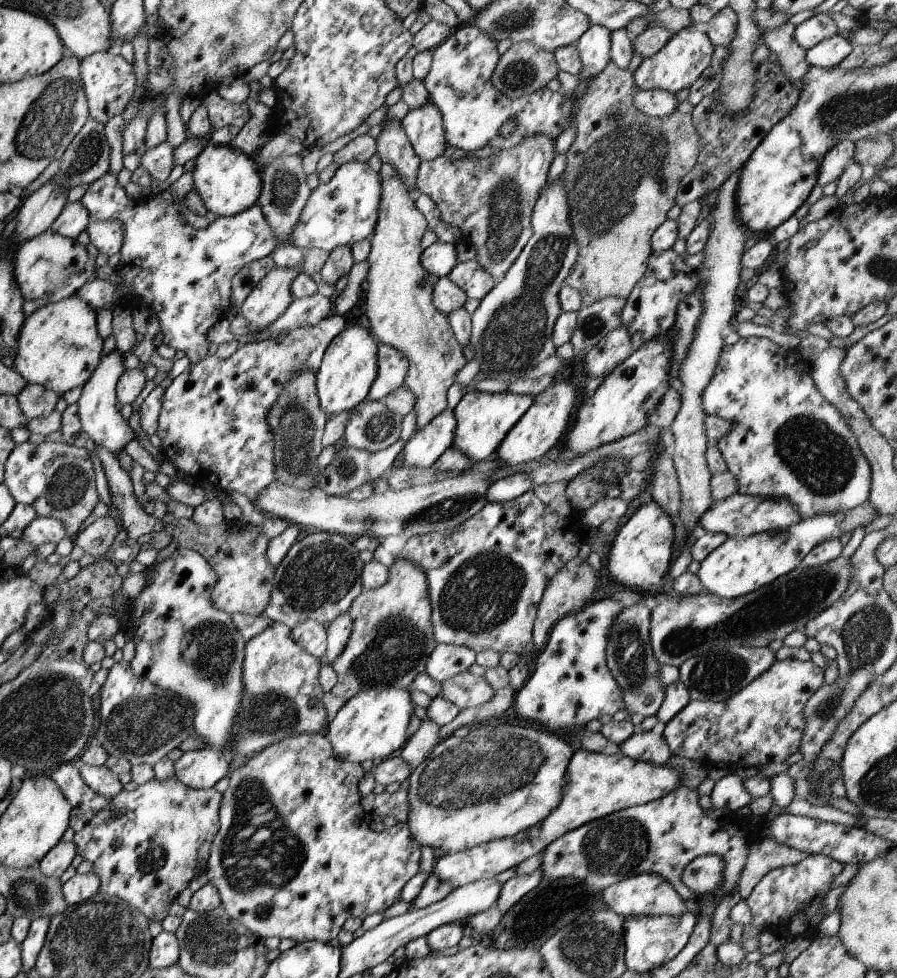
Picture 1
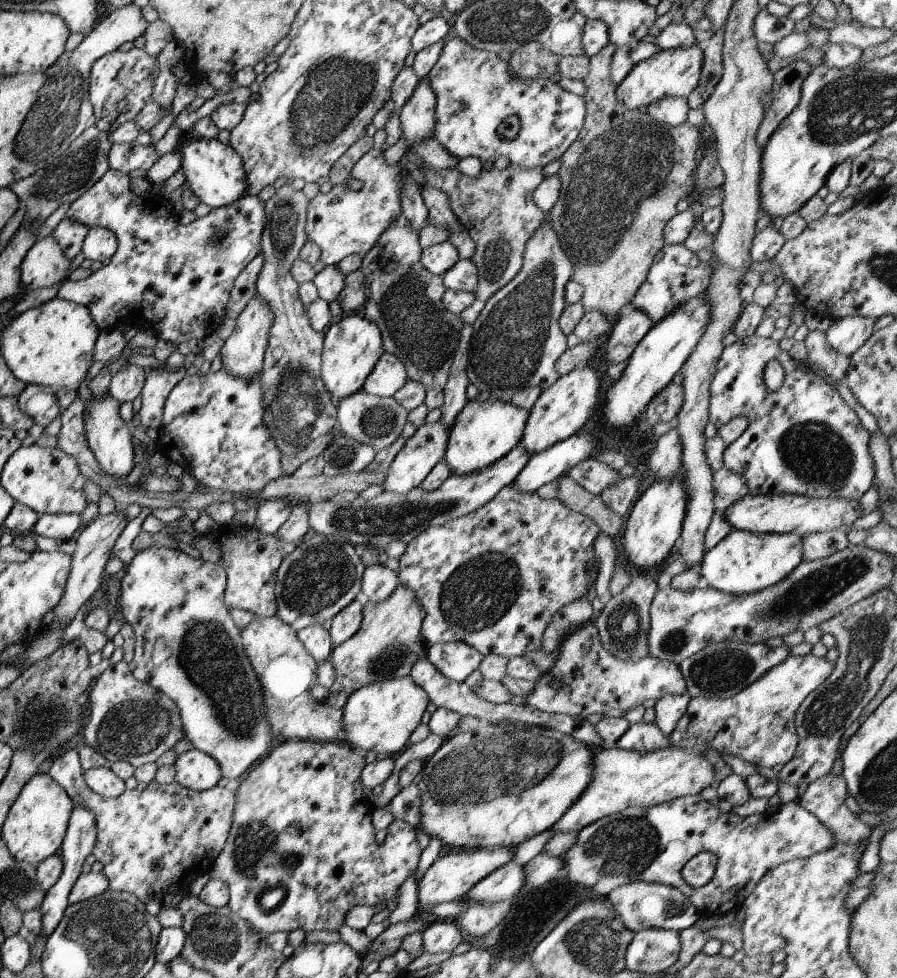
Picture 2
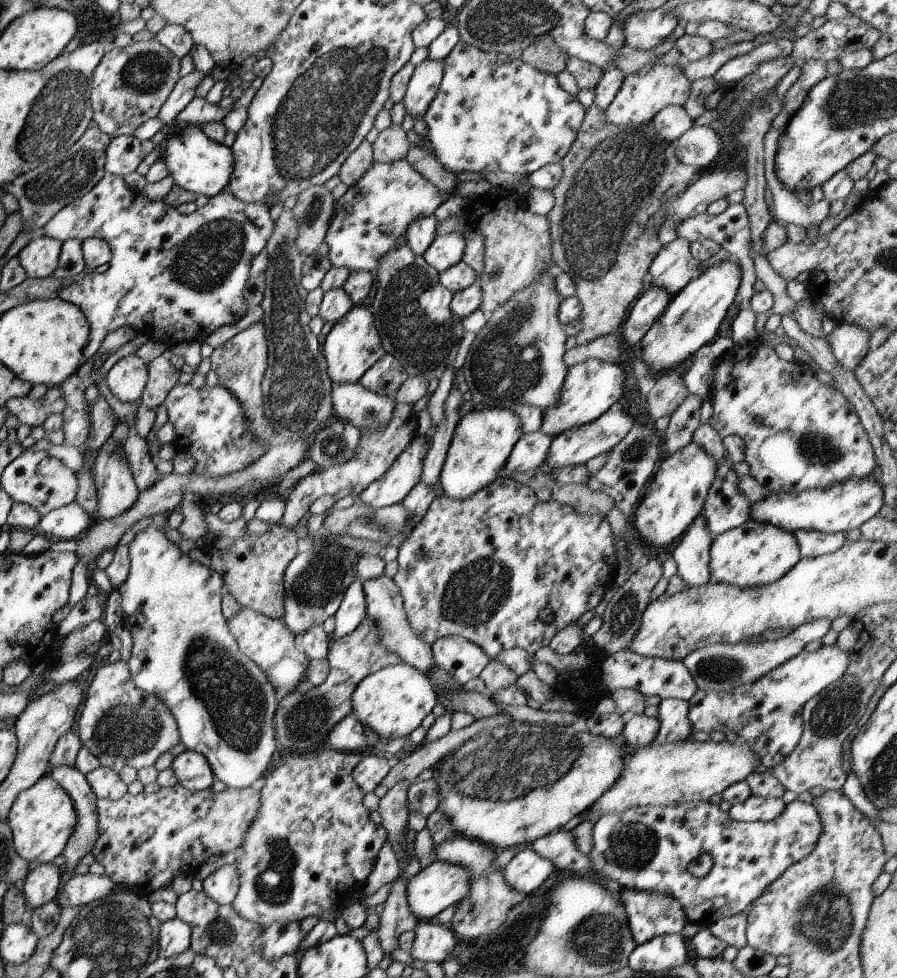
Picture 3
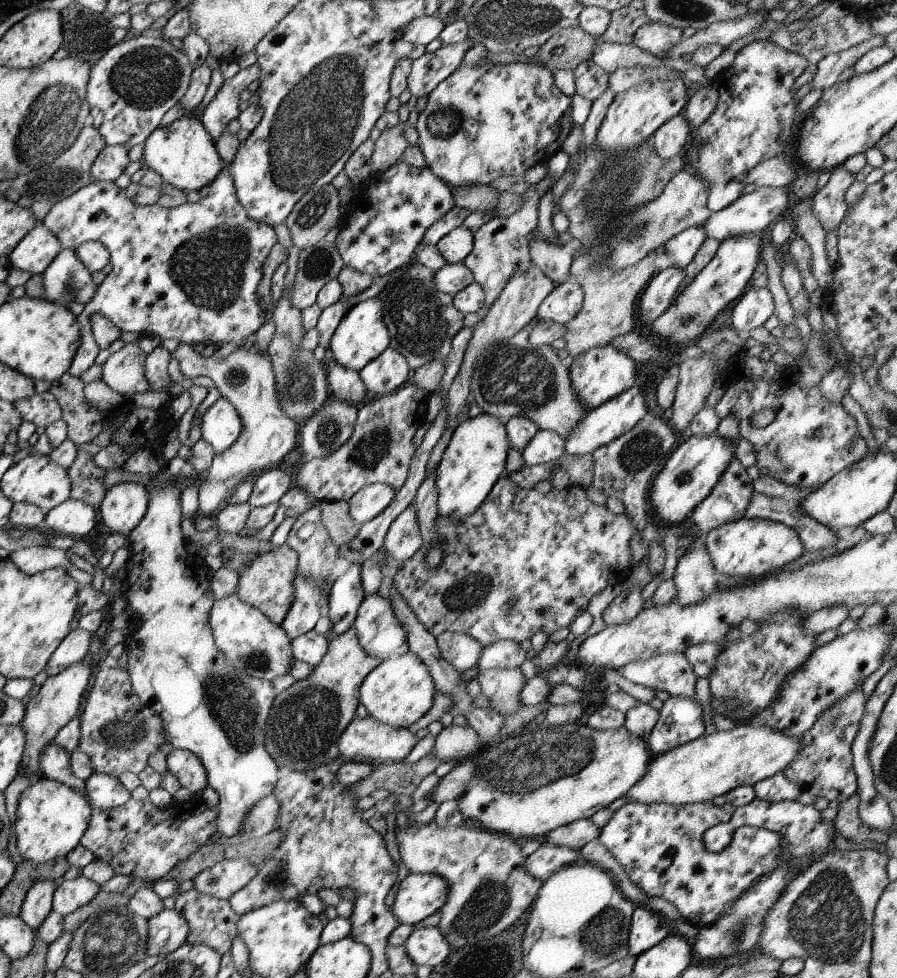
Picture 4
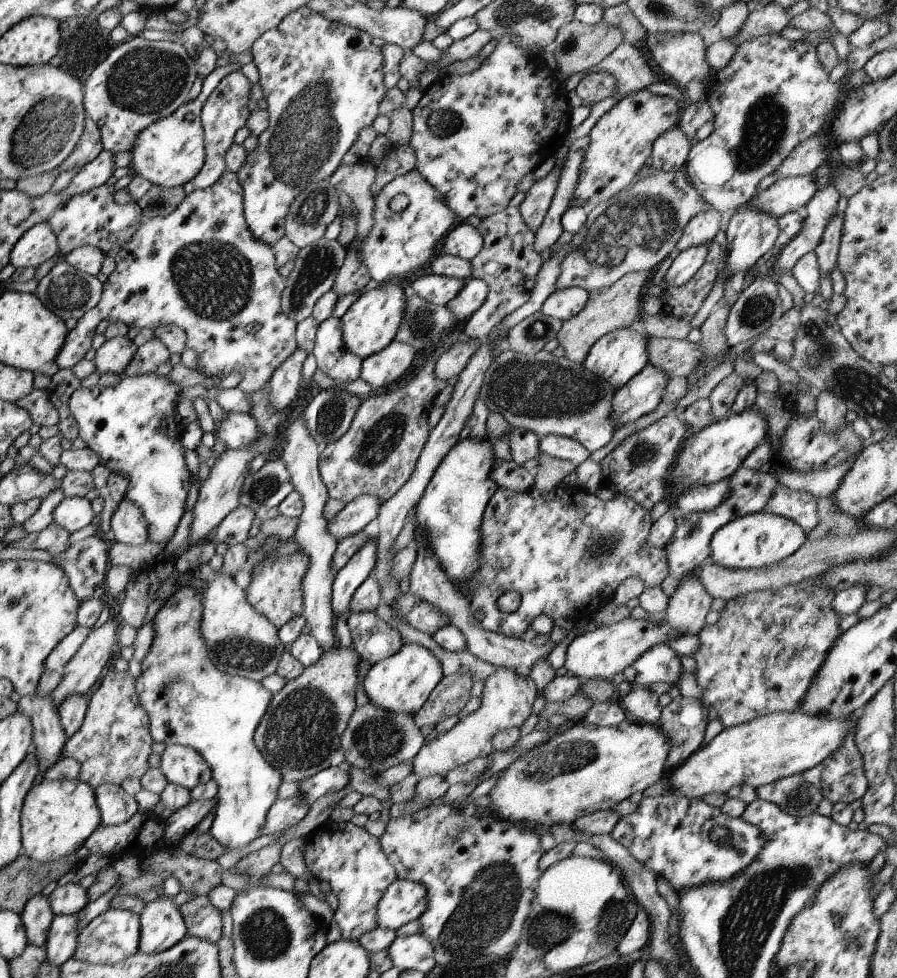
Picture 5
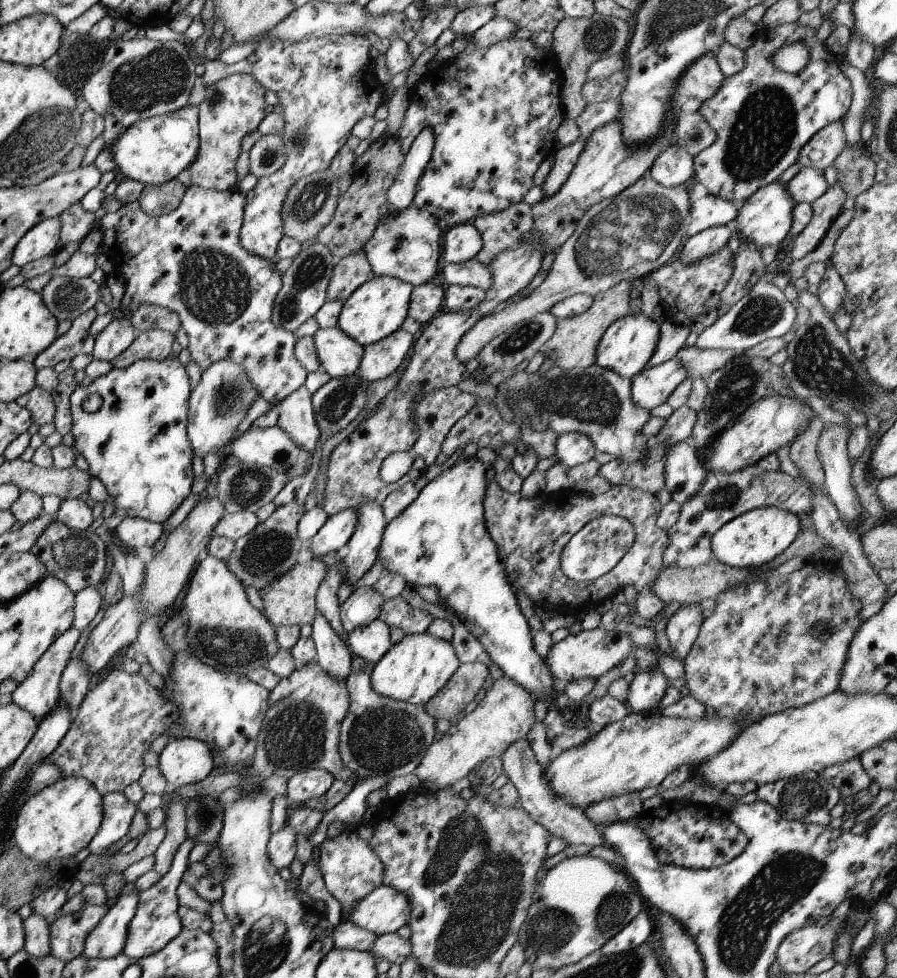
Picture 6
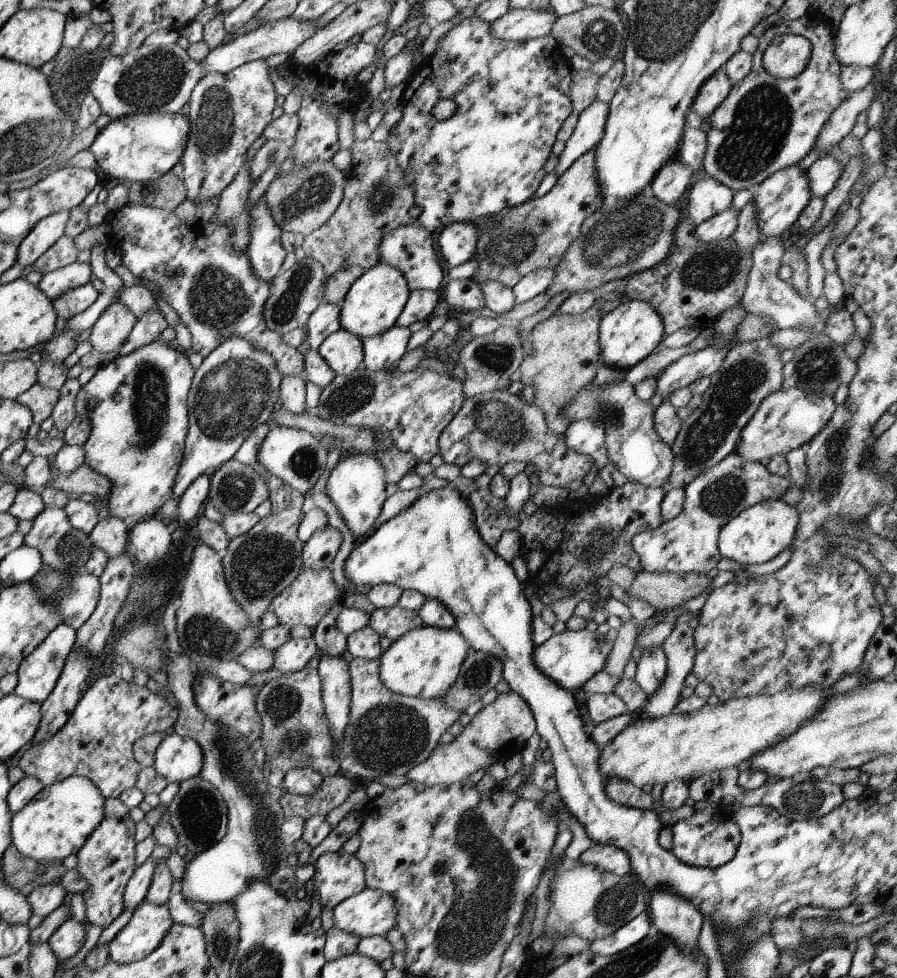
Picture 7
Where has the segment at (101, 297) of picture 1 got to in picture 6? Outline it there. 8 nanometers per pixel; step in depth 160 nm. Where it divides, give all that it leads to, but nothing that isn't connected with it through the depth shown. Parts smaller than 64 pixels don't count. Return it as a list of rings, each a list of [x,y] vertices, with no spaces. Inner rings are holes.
[[[189,185],[181,197],[179,206],[167,214],[162,214],[161,216],[156,217],[149,216],[141,210],[137,201],[133,201],[121,205],[117,209],[117,212],[108,212],[107,216],[102,217],[103,224],[107,224],[107,226],[113,228],[113,232],[115,232],[115,234],[113,234],[113,240],[117,242],[119,252],[121,252],[121,266],[119,266],[119,268],[121,268],[121,276],[123,276],[124,279],[124,293],[122,294],[116,312],[133,313],[139,305],[157,305],[170,310],[178,316],[180,327],[184,330],[188,338],[187,350],[190,354],[190,360],[195,362],[197,368],[199,368],[201,372],[203,372],[208,366],[211,366],[214,362],[219,362],[220,360],[230,360],[236,365],[241,365],[244,373],[250,380],[251,386],[254,386],[256,394],[259,397],[261,396],[265,402],[269,402],[271,405],[283,400],[283,398],[288,394],[291,394],[291,392],[296,388],[303,385],[307,372],[294,355],[294,342],[296,341],[296,338],[292,333],[286,331],[284,328],[276,327],[270,319],[275,295],[282,285],[281,274],[274,269],[274,262],[261,258],[256,254],[250,254],[240,245],[238,234],[242,223],[244,202],[244,194],[236,189],[216,191],[211,189],[205,190],[200,186]],[[75,201],[75,204],[66,208],[58,217],[59,221],[59,246],[70,242],[81,242],[94,224],[94,213],[85,211]],[[89,310],[74,318],[70,322],[70,328],[63,335],[53,340],[45,350],[42,350],[31,361],[34,367],[36,369],[53,369],[57,362],[70,361],[79,352],[82,342],[88,335],[87,330],[95,316],[95,311]]]

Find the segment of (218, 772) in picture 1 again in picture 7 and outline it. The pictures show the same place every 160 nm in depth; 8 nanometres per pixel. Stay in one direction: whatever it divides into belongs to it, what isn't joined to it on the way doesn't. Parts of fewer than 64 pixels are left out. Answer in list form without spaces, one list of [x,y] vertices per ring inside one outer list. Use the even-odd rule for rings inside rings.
[[[172,732],[157,745],[152,767],[168,783],[180,783],[200,774],[202,758],[201,747],[193,739]]]

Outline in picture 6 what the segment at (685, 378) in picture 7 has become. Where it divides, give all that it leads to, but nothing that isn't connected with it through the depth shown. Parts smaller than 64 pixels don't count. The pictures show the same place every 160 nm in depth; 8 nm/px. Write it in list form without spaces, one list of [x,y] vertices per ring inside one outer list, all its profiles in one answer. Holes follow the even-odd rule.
[[[669,359],[651,368],[645,367],[633,378],[630,394],[635,406],[649,411],[666,402],[666,397],[686,379],[681,363]]]

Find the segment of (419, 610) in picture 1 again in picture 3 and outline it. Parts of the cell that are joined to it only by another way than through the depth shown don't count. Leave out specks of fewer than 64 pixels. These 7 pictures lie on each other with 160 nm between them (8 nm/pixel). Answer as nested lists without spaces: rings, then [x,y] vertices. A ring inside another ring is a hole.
[[[367,616],[353,632],[343,638],[333,639],[326,654],[328,673],[325,680],[304,694],[293,691],[279,700],[272,720],[277,755],[303,754],[327,748],[327,733],[340,718],[351,712],[350,696],[355,686],[368,674],[402,662],[398,654],[388,651],[381,642],[380,628]]]

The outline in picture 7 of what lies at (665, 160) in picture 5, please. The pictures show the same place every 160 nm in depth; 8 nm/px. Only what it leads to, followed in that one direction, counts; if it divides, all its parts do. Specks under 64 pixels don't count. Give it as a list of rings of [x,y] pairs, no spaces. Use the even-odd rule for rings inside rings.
[[[677,158],[667,161],[653,175],[647,186],[650,194],[672,205],[681,198],[691,180],[692,170]]]

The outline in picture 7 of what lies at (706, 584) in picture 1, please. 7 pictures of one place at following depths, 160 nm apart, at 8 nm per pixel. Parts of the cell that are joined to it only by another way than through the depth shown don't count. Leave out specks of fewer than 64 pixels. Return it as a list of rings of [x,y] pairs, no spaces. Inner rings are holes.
[[[781,500],[761,501],[743,509],[722,526],[716,542],[719,554],[721,558],[729,558],[741,565],[767,562],[792,544],[797,523],[798,512],[795,507]]]

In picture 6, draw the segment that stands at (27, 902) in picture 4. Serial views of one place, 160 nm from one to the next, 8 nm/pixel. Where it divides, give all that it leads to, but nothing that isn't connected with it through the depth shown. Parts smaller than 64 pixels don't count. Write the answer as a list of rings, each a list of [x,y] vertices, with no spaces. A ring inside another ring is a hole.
[[[30,913],[22,920],[24,928],[23,949],[32,957],[41,958],[50,952],[48,941],[49,922],[39,913]]]

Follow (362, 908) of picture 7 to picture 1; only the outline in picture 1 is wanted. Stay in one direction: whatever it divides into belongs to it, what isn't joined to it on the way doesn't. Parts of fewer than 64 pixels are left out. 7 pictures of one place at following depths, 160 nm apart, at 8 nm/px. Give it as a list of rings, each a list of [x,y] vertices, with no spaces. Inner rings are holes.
[[[579,748],[570,756],[564,770],[564,783],[558,805],[541,822],[510,837],[447,853],[434,861],[432,871],[438,876],[438,881],[448,882],[453,888],[473,881],[493,879],[495,874],[515,867],[529,856],[535,856],[566,832],[613,812],[643,805],[654,799],[659,800],[679,786],[679,772],[669,766],[632,760],[620,753],[605,755]]]

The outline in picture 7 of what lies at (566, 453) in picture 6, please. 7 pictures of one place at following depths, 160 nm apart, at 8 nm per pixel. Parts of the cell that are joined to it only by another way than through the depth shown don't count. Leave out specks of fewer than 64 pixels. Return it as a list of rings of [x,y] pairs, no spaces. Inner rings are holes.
[[[579,419],[567,425],[562,434],[567,449],[595,460],[597,471],[609,460],[604,447],[603,429],[589,419]]]

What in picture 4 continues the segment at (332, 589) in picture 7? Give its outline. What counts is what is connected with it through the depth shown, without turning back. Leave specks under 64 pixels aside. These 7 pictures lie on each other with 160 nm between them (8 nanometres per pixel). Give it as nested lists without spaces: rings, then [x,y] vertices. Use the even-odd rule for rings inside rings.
[[[286,542],[262,553],[235,553],[233,560],[230,560],[233,552],[232,548],[225,548],[220,552],[220,557],[223,567],[231,566],[236,570],[238,581],[235,594],[238,599],[279,625],[293,600],[292,580],[298,561],[296,552]]]

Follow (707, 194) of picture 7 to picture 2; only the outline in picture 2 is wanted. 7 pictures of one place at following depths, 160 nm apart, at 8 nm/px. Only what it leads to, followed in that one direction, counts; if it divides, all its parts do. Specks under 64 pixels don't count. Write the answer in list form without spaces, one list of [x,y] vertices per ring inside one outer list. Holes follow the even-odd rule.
[[[682,242],[674,245],[664,244],[653,259],[645,280],[635,291],[627,309],[641,311],[649,317],[653,326],[680,304],[687,302],[690,298],[703,295],[709,279],[709,264],[699,262],[695,253],[687,250]]]

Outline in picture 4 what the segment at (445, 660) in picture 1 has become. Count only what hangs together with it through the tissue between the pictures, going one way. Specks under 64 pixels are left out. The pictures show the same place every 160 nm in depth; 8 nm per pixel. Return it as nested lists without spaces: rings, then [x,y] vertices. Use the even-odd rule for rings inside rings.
[[[445,631],[436,636],[436,645],[441,657],[459,673],[478,666],[482,646],[469,635]]]

